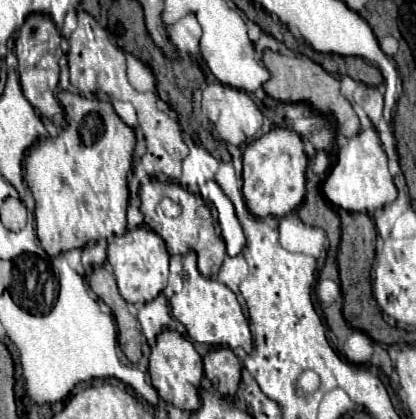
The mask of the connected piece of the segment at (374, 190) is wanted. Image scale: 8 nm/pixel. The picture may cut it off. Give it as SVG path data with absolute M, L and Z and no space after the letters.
M362 129L356 137L348 139L346 145L338 149L336 163L326 177L322 191L332 205L360 213L368 213L372 209L380 209L386 203L396 201L396 187L388 169L388 157L382 149L376 129Z

